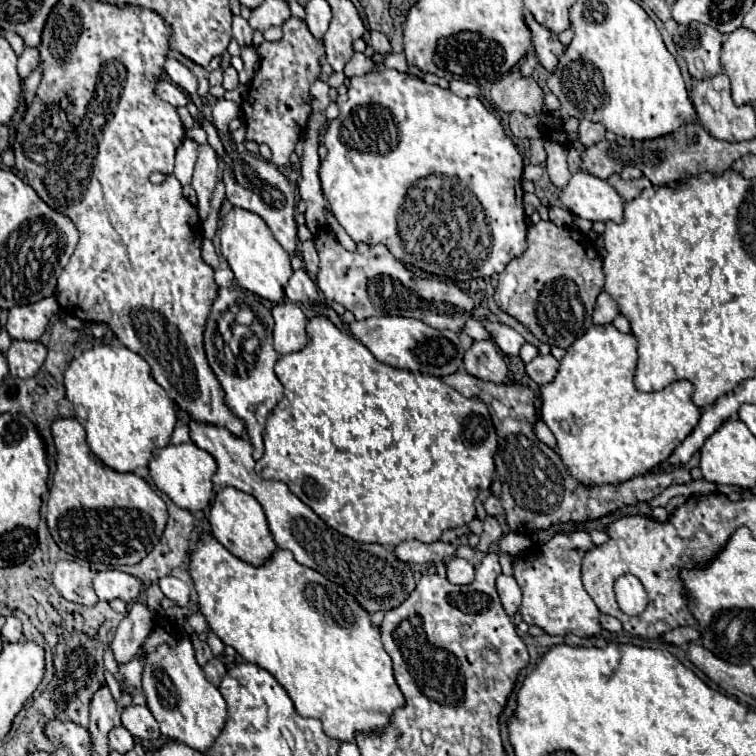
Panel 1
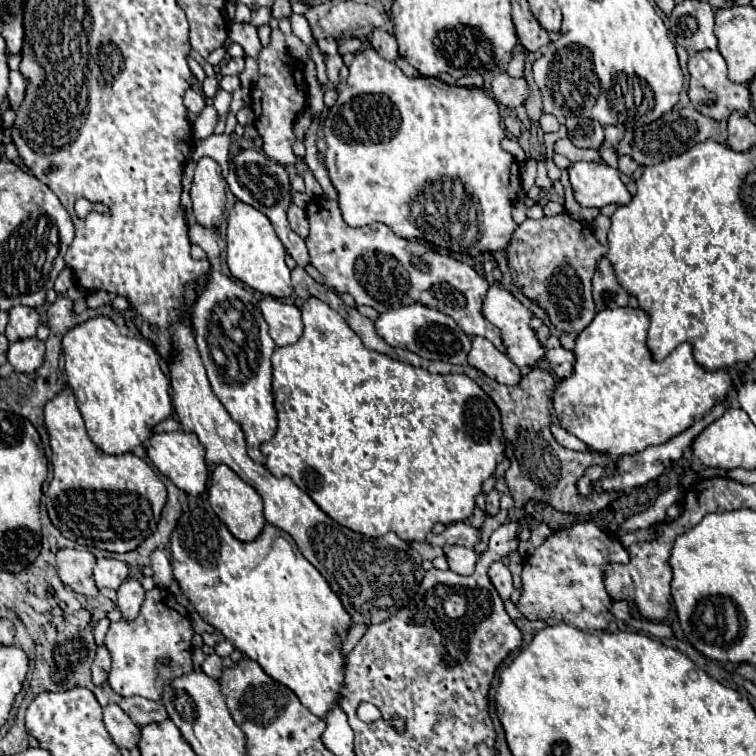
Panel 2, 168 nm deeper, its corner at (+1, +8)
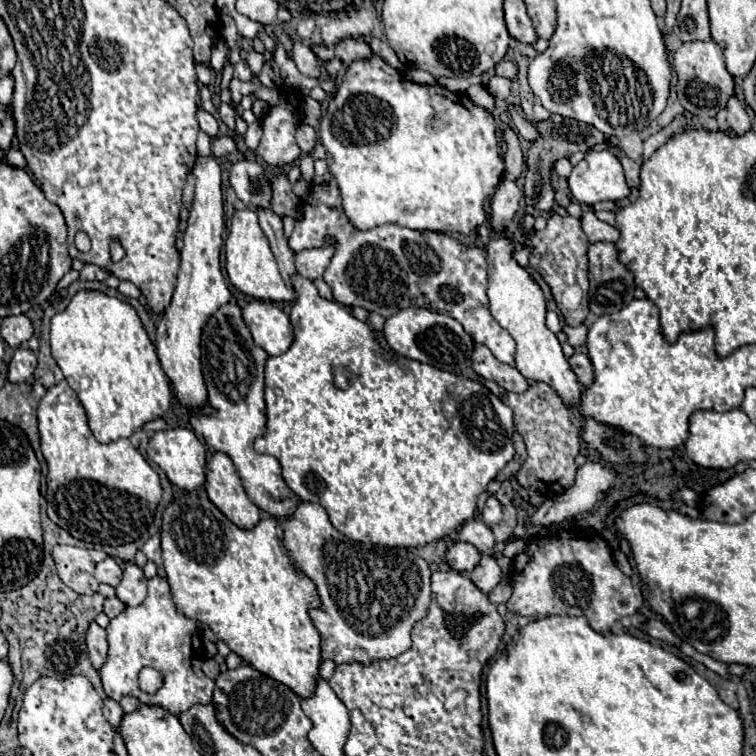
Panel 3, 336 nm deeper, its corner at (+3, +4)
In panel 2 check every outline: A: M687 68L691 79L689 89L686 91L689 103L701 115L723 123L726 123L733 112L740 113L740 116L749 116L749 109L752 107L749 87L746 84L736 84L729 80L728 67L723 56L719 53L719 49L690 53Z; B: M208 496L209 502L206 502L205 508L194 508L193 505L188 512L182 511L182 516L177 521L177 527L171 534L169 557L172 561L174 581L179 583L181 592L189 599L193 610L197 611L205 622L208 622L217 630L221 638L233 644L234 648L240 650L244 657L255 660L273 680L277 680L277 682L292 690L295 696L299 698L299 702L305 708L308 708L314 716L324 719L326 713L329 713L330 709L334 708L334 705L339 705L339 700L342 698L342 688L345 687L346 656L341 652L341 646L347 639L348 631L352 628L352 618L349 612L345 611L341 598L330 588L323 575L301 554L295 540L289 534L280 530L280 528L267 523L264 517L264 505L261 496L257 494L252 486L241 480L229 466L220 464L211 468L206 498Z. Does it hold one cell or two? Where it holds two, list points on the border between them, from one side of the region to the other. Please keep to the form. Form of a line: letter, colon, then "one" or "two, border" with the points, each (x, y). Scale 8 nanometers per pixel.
A: one
B: two, border (206, 505), (228, 530), (242, 541), (255, 539), (267, 523)

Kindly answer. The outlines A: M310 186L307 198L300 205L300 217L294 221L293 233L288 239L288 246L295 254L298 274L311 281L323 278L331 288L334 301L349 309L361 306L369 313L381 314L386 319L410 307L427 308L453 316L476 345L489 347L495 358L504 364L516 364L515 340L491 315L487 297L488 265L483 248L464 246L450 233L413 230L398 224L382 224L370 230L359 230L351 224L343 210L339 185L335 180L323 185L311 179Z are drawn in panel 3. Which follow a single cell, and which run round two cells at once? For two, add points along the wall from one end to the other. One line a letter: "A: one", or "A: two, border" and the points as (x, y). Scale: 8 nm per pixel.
A: two, border (295, 254), (314, 249), (331, 237), (335, 241), (335, 250), (323, 277)

